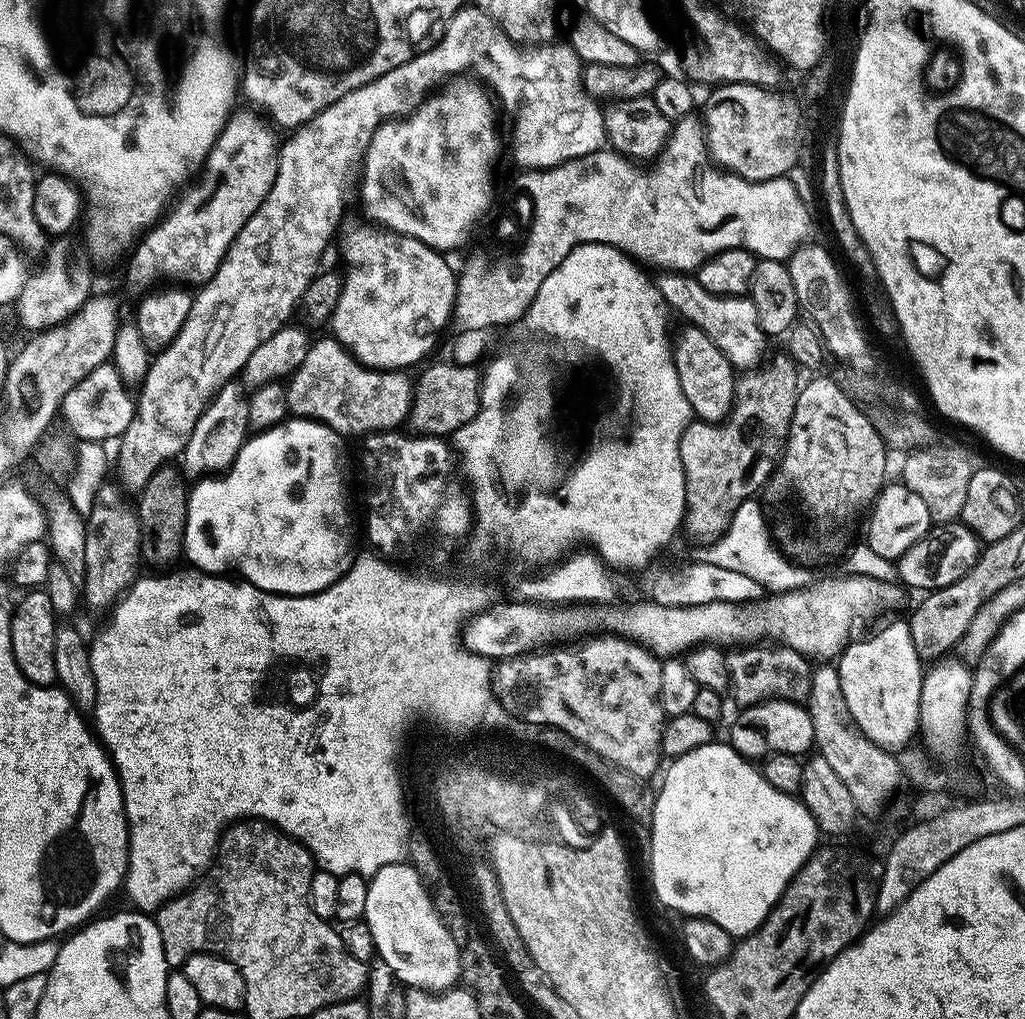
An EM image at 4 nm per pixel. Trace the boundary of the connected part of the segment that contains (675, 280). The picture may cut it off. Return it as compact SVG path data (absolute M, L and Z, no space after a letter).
M668 272L659 277L658 287L664 295L664 302L673 313L681 312L691 327L702 330L722 354L732 363L733 369L752 370L765 359L766 337L760 329L758 310L754 310L751 299L744 296L715 296L699 284L695 275L682 272Z

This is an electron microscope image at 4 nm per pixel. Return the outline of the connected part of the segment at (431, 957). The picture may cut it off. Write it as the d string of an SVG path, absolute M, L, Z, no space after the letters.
M411 863L387 864L368 880L363 920L370 926L370 934L374 934L376 954L386 960L395 979L401 985L422 988L425 992L437 994L457 987L461 979L459 947L455 945L454 938L450 938L450 930L446 930L446 926L441 922L428 889Z

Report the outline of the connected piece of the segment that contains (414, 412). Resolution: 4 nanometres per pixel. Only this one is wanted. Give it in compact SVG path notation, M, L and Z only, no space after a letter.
M453 362L432 364L420 377L415 377L412 405L408 410L407 427L421 436L451 437L453 432L474 418L480 409L482 372L473 365Z

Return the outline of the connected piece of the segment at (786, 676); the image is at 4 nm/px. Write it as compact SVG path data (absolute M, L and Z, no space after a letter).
M744 646L739 650L728 652L728 665L730 666L730 696L737 700L737 705L747 706L760 704L764 700L795 700L797 702L807 701L812 689L812 674L814 671L809 657L796 652L787 646Z

